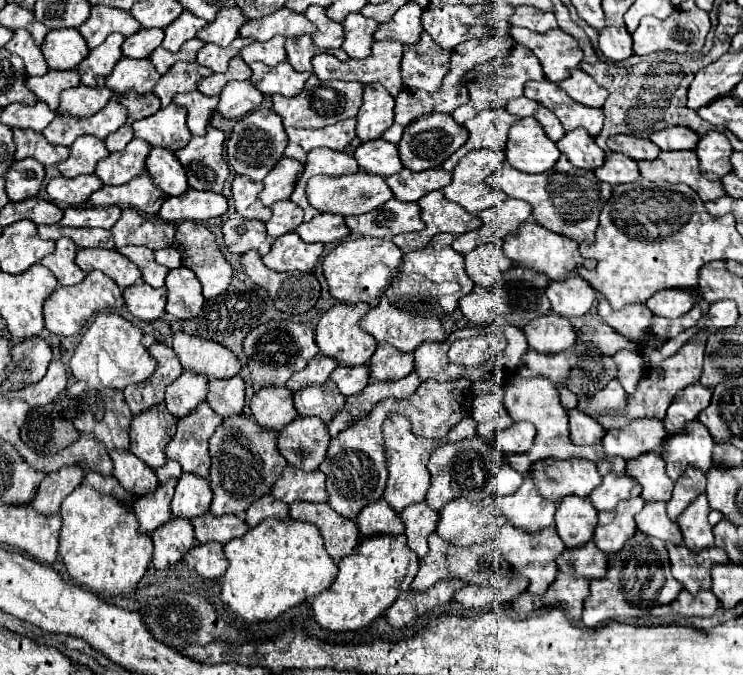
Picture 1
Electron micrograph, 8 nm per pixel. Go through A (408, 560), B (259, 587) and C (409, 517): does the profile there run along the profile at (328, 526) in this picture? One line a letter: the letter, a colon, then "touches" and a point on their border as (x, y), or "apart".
A: touches (350, 553)
B: touches (319, 533)
C: apart

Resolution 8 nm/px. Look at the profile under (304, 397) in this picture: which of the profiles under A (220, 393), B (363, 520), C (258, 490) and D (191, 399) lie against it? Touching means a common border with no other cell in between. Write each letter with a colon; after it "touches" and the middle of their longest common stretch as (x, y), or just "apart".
A: apart
B: apart
C: apart
D: apart

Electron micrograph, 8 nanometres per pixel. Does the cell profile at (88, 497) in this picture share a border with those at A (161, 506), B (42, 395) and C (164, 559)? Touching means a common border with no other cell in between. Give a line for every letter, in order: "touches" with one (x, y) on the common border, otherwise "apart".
A: touches (138, 522)
B: apart
C: touches (152, 549)

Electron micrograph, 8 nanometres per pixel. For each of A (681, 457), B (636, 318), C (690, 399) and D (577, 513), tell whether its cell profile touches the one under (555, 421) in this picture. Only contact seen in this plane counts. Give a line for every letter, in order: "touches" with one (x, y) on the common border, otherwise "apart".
A: apart
B: apart
C: apart
D: apart

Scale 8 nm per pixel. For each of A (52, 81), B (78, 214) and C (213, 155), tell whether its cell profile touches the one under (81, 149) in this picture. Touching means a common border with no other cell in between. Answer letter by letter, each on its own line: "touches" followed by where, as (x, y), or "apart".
A: apart
B: apart
C: apart

